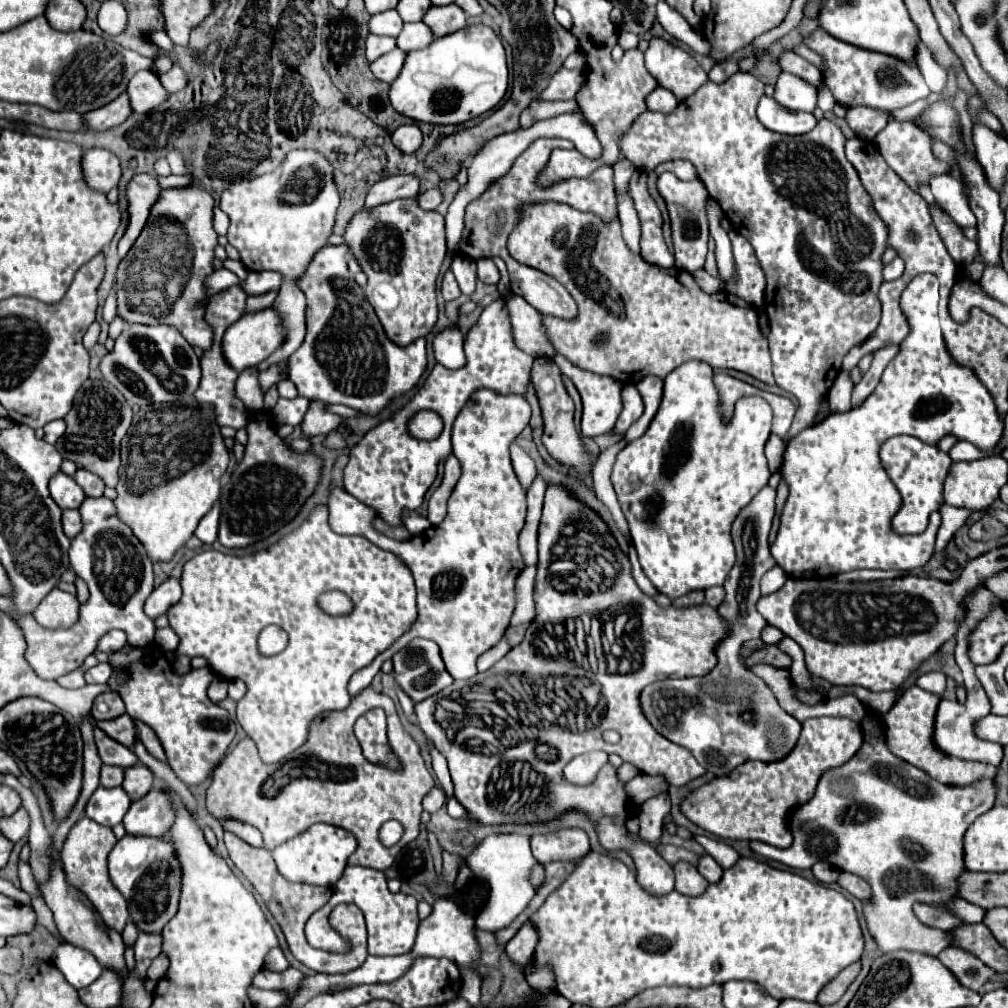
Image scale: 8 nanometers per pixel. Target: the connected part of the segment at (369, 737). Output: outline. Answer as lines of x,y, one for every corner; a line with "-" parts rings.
381,708
367,710
355,722
355,736
363,748
363,756
373,764
397,768
399,760
389,754
385,730
387,722
385,722
385,712

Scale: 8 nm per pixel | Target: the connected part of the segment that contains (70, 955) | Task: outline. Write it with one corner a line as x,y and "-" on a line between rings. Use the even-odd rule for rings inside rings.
67,942
57,946
51,960
71,986
89,986
103,972
101,964
93,958
93,954

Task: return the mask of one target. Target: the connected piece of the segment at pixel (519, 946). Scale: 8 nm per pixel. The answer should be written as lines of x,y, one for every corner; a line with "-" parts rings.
529,922
523,924
523,928
513,936
513,940
505,946
505,952
509,954
509,958
519,964
521,968
527,966
527,962
533,956
533,948
537,944
537,932
533,926
529,926

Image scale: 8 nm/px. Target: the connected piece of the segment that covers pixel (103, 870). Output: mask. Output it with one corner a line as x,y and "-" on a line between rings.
81,818
69,832
63,852
61,852
61,862
67,874
69,884
79,888
81,892
87,894
87,898
93,902
95,910
103,916
105,924
117,932
123,932
123,926
127,922
127,902
123,894
111,884
109,872
107,872
107,856
113,850
117,838
109,826
101,826
93,822
91,818

